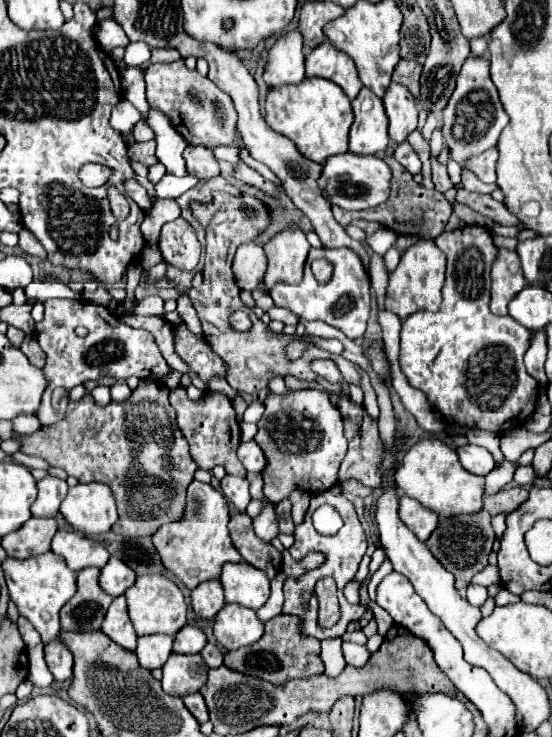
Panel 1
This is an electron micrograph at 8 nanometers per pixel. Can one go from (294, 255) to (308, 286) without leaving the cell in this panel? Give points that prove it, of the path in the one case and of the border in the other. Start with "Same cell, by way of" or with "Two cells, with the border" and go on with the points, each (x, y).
Two cells, with the border (269, 291), (273, 288), (274, 284), (281, 281), (288, 284), (300, 282), (306, 258), (311, 248)

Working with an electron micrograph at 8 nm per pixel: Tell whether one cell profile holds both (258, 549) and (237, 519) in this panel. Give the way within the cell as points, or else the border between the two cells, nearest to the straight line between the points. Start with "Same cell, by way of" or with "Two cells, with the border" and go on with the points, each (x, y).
Same cell, by way of (244, 536)

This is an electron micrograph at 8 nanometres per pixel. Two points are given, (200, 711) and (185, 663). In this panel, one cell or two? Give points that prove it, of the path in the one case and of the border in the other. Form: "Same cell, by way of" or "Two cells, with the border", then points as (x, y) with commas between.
Two cells, with the border (183, 699), (186, 696), (192, 695), (194, 692), (200, 691)

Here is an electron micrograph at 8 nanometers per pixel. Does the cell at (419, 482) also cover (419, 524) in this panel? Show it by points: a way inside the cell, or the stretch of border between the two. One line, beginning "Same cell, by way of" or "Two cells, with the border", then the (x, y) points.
Two cells, with the border (402, 494), (417, 500), (422, 506), (429, 508), (432, 512), (436, 512), (440, 518)

